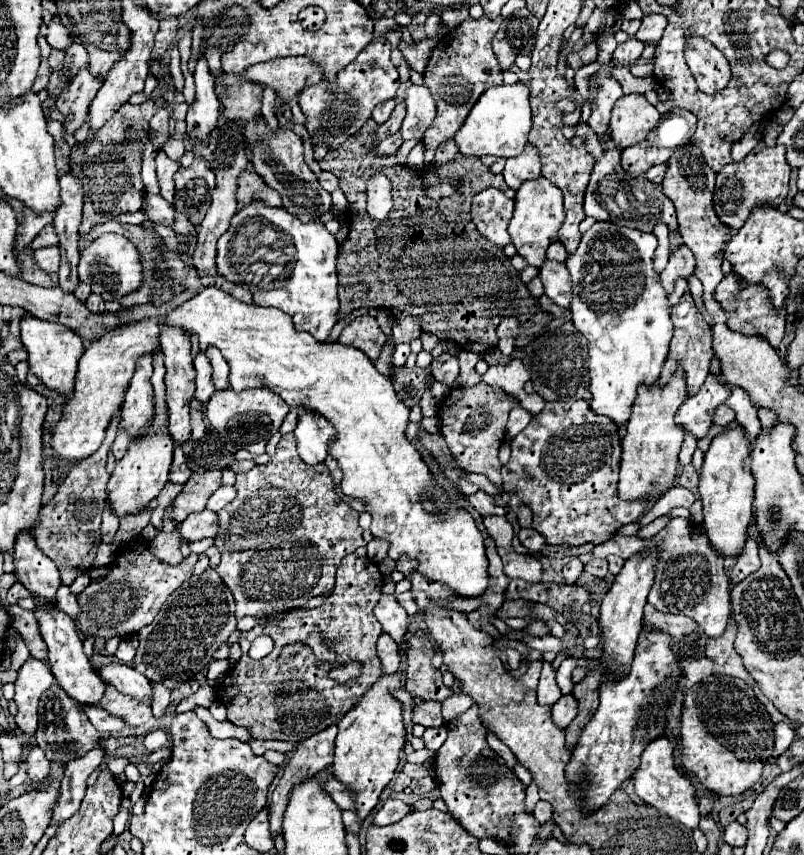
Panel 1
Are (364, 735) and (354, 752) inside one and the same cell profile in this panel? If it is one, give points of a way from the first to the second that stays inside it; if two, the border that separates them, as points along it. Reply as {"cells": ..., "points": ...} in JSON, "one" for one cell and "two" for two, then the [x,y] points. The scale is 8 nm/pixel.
{"cells":"one","points":[[363,746]]}

